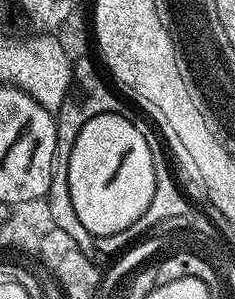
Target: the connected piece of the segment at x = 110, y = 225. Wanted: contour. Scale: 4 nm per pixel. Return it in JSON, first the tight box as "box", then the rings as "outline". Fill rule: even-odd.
{"box":[69,113,155,237],"outline":[[[102,113],[86,121],[74,142],[69,161],[69,191],[78,220],[92,237],[119,233],[127,229],[136,215],[147,206],[152,193],[152,179],[155,177],[154,161],[150,157],[150,148],[146,145],[146,134],[139,131],[124,113]]]}

